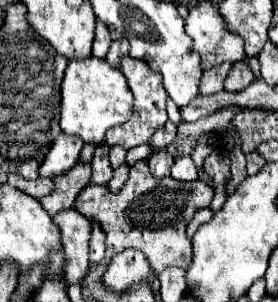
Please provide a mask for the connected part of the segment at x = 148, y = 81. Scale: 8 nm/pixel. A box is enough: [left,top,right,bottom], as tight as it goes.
[105,57,167,149]

